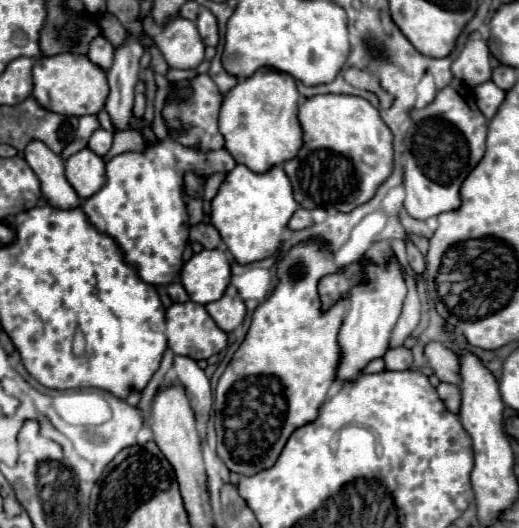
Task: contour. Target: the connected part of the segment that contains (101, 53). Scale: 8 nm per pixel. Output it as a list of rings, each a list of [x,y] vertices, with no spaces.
[[[97,36],[89,42],[89,58],[91,62],[95,62],[97,66],[101,66],[103,70],[109,70],[111,68],[111,62],[113,62],[113,44],[105,38],[105,36]]]

